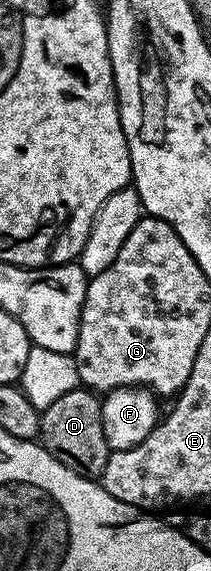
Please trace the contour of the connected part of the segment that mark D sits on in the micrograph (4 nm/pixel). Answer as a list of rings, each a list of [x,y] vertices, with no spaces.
[[[78,388],[59,396],[55,404],[40,411],[39,441],[45,450],[77,475],[100,479],[111,453],[106,437],[103,436],[101,398],[88,388]]]

